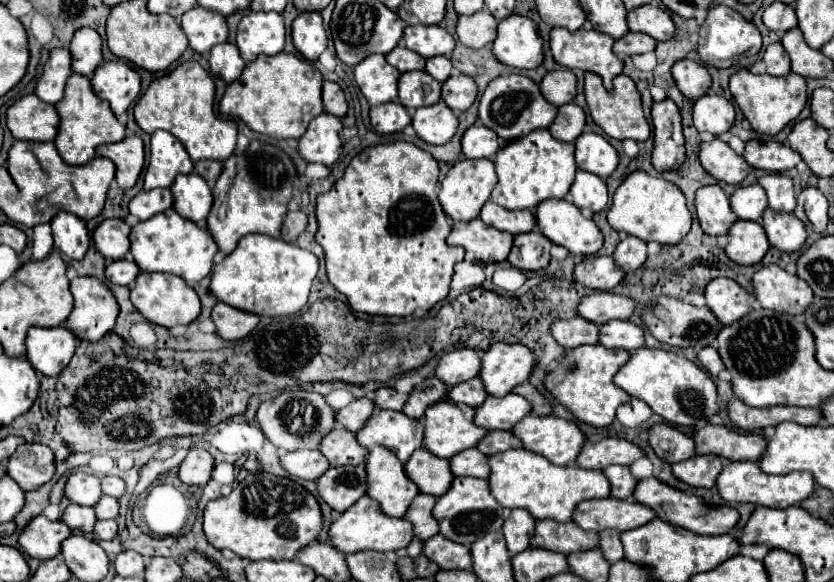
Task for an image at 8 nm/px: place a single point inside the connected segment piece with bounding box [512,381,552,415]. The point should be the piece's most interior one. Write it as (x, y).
(540, 406)

